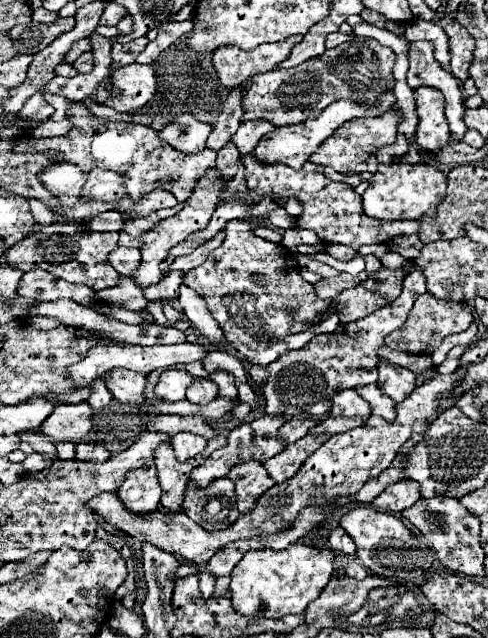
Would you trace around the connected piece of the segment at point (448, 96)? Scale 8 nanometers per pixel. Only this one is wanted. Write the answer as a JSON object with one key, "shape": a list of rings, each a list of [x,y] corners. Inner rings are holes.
{"shape":[[[415,41],[409,45],[409,71],[407,71],[407,83],[411,89],[429,85],[437,87],[447,101],[447,121],[451,127],[451,133],[457,139],[463,139],[467,127],[463,123],[463,93],[459,81],[447,73],[435,59],[433,59],[433,45],[429,41]]]}

